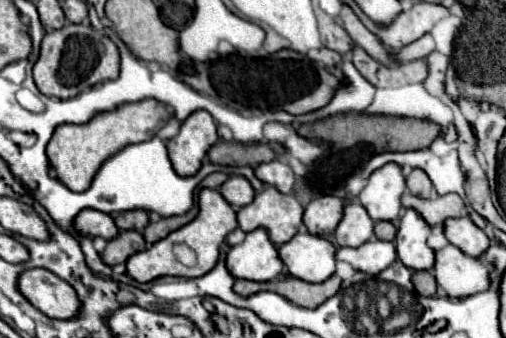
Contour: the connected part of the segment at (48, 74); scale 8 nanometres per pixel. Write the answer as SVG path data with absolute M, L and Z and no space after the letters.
M66 23L62 29L44 35L40 57L34 65L34 83L42 95L70 99L100 81L116 79L118 69L120 69L120 55L116 45L108 37L100 35L90 25L86 27L82 23L80 25Z

